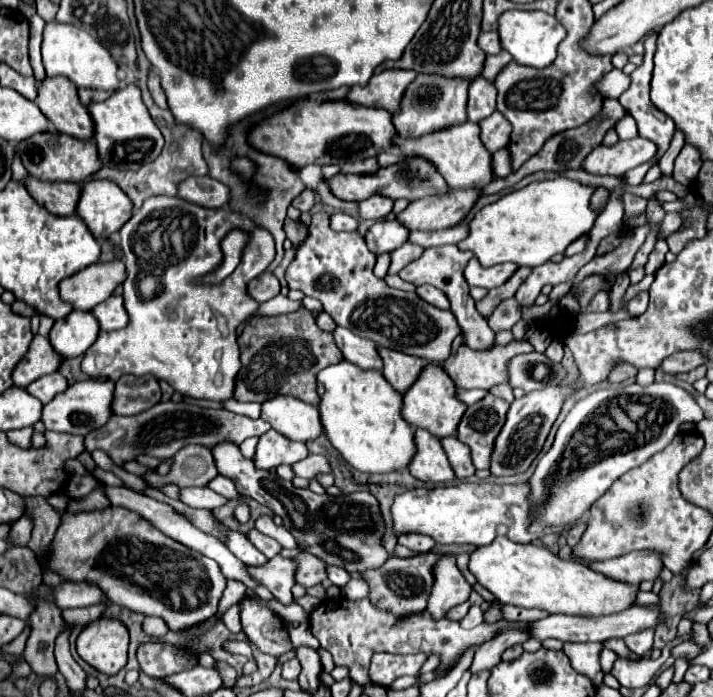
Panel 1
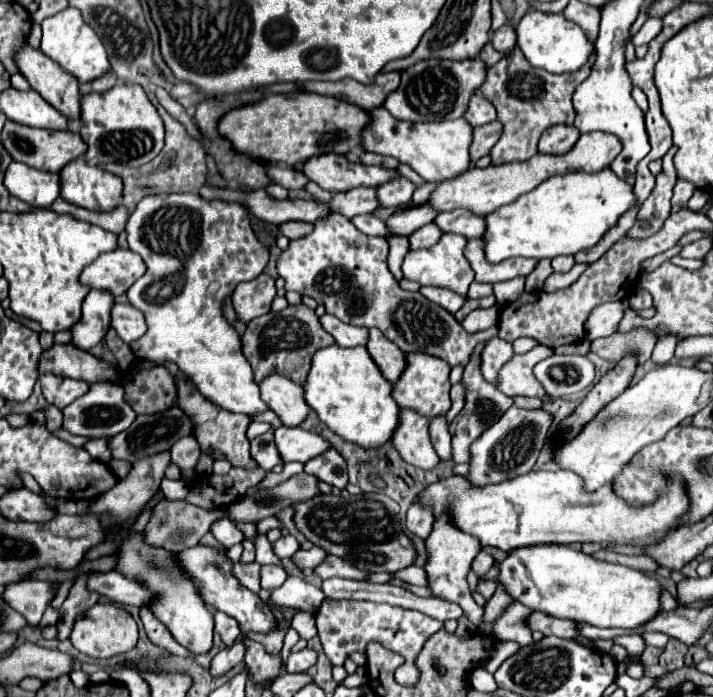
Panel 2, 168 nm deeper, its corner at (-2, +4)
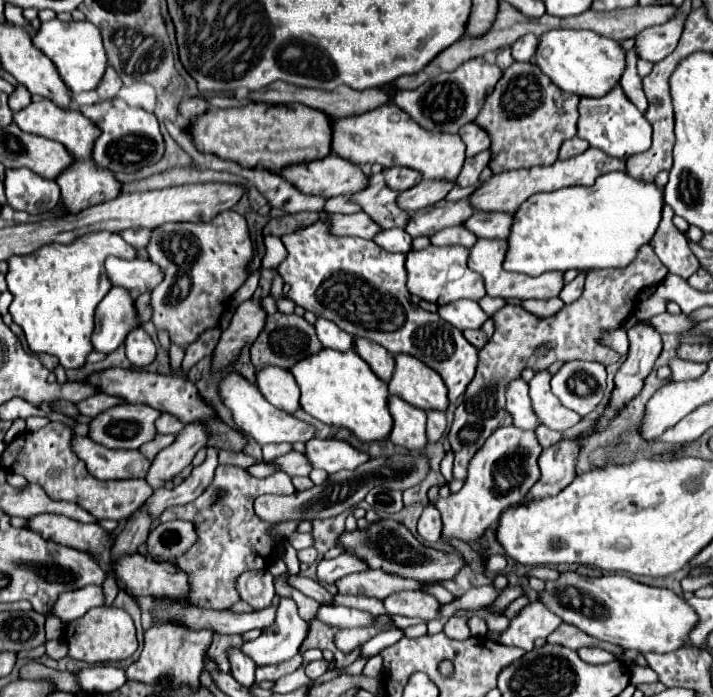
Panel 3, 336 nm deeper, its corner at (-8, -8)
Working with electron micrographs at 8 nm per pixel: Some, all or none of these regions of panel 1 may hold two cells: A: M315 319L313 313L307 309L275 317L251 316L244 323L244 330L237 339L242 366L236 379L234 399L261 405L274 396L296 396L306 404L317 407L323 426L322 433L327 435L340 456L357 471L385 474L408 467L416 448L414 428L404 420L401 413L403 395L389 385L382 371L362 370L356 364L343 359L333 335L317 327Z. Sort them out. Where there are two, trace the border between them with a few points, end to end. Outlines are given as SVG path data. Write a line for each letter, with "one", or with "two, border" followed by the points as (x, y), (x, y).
A: two, border (344, 359), (326, 365), (316, 374), (316, 392), (319, 399), (316, 406)

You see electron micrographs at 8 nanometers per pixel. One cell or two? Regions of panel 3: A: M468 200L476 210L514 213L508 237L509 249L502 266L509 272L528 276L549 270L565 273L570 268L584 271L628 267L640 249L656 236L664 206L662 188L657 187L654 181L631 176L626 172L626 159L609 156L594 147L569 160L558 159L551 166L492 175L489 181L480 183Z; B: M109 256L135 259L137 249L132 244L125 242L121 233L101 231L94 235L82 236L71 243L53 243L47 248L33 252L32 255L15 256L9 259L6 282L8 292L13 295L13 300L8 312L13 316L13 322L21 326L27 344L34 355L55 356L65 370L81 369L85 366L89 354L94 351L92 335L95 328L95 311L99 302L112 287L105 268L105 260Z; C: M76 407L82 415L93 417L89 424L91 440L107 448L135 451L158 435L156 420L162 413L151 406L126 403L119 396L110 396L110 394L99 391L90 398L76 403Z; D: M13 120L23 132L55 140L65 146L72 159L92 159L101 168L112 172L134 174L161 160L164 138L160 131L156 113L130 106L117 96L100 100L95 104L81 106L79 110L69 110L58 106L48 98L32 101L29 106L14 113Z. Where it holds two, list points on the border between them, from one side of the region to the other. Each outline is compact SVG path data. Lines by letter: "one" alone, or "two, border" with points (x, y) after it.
A: two, border (625, 171), (602, 173), (589, 185), (567, 185), (553, 191), (537, 192), (513, 212)
B: one
C: two, border (126, 403), (118, 404), (93, 417)
D: two, border (78, 110), (100, 130), (100, 134), (92, 146), (91, 157)

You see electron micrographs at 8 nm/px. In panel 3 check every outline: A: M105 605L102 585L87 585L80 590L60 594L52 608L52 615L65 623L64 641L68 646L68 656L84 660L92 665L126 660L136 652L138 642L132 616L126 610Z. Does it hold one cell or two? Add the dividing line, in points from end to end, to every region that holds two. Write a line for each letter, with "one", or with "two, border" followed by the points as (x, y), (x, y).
A: two, border (103, 605), (95, 606), (72, 621), (65, 623)

